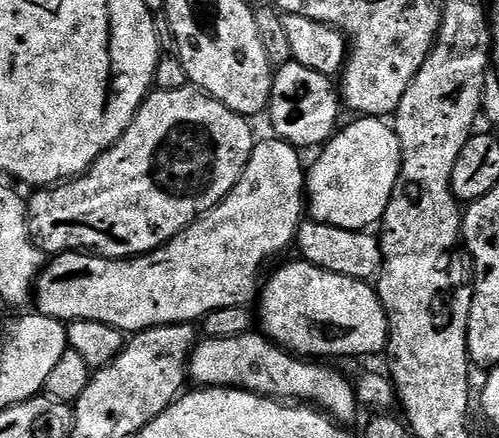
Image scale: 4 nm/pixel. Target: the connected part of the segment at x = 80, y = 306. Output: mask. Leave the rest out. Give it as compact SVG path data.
M270 138L271 140L260 139L256 143L253 154L233 190L223 199L218 206L210 208L204 216L194 220L184 232L178 232L174 238L167 244L162 244L157 250L147 252L144 256L133 256L125 260L113 260L110 256L97 256L89 252L60 252L52 255L43 265L43 271L39 273L38 280L35 281L33 289L33 304L38 315L51 316L54 320L70 322L72 320L92 320L108 324L118 328L124 334L138 334L149 330L150 328L164 328L170 324L190 324L202 321L213 310L225 310L225 306L250 305L256 299L257 289L261 284L261 277L264 275L263 267L267 260L274 256L279 256L287 247L296 243L299 235L299 226L305 219L305 189L307 186L307 177L305 175L305 165L301 157L300 149L294 144L288 144L286 140Z

